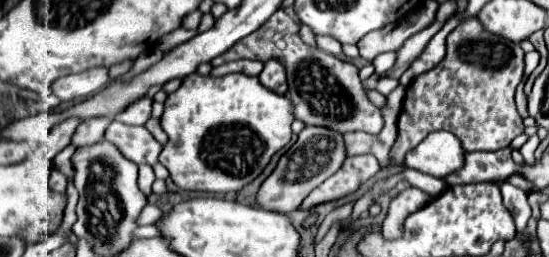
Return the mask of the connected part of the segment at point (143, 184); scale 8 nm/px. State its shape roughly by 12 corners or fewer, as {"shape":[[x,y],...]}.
{"shape":[[139,167],[139,189],[145,195],[151,193],[155,181],[153,169]]}

